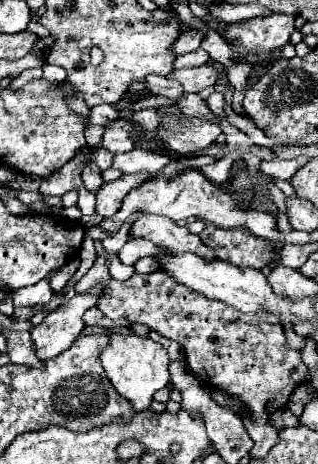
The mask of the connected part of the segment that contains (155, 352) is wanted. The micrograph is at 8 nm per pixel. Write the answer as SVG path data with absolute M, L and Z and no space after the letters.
M111 335L111 345L101 353L101 365L121 395L125 395L135 411L145 411L153 401L153 393L169 383L169 357L163 345L139 335Z

